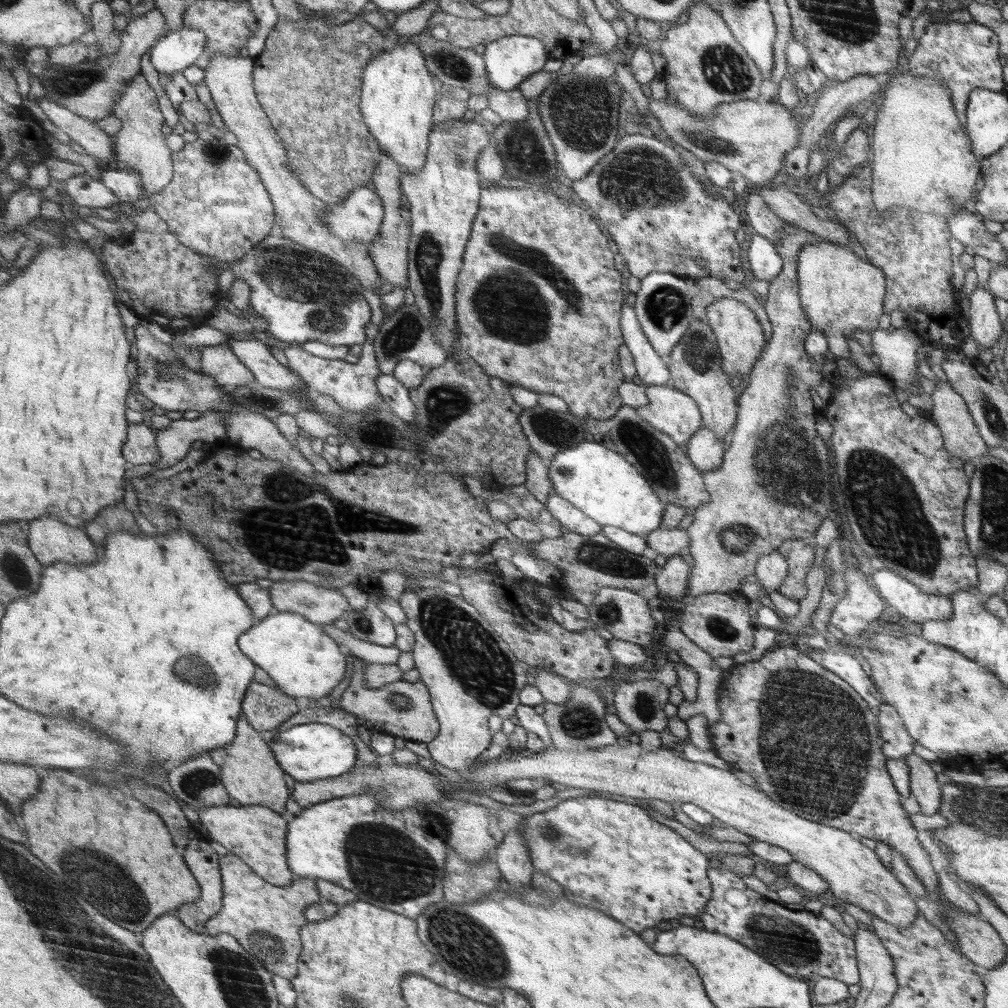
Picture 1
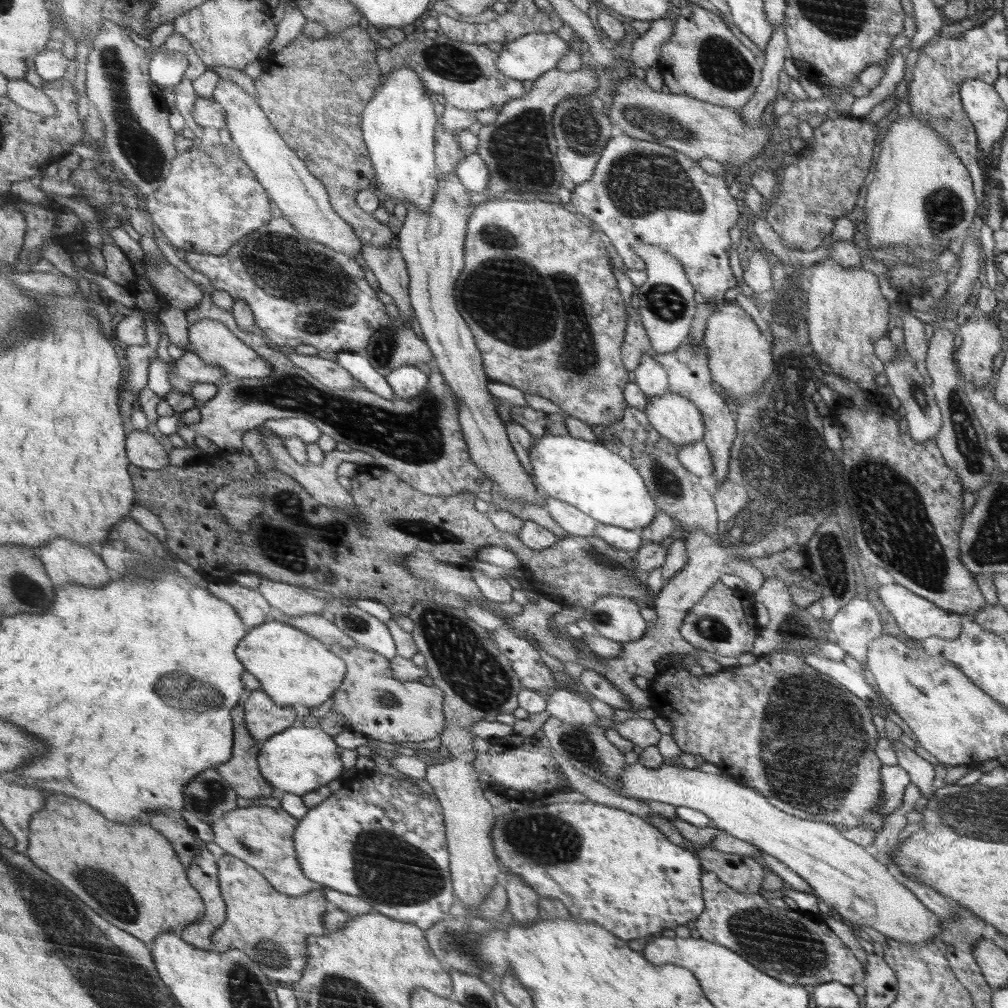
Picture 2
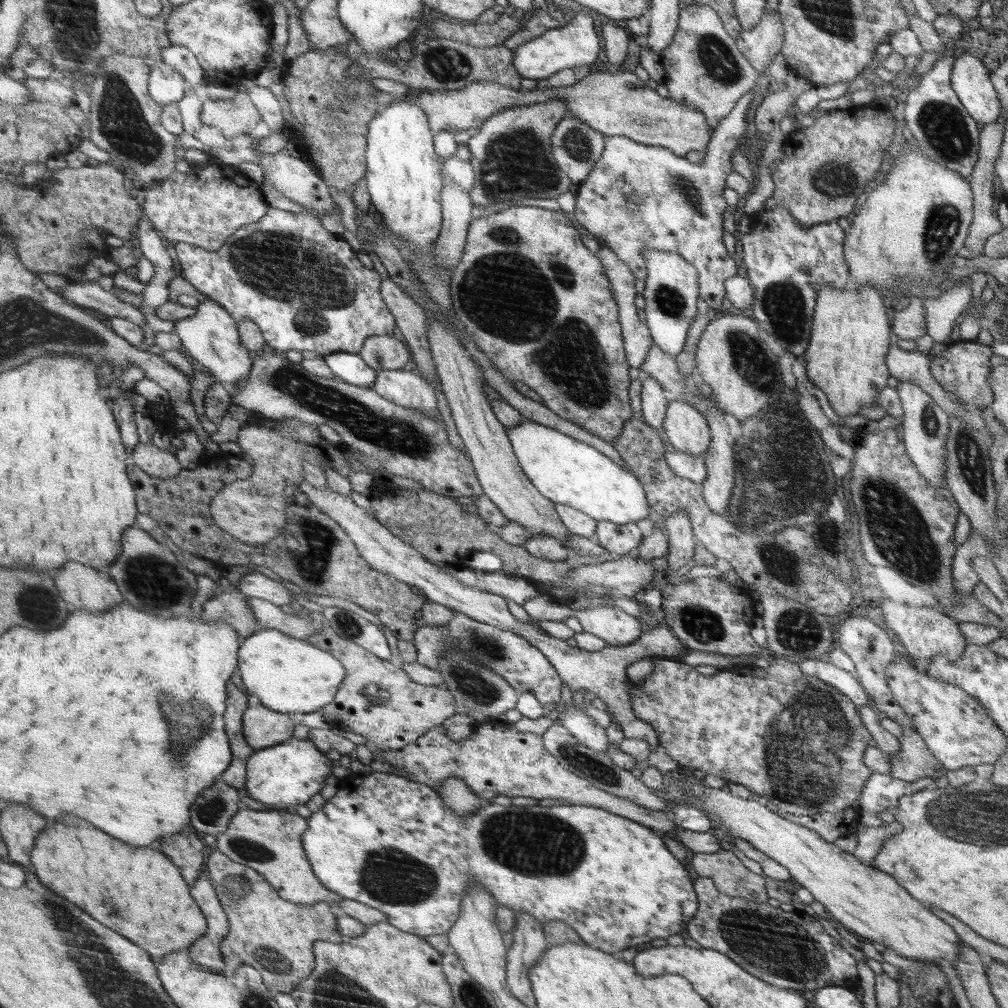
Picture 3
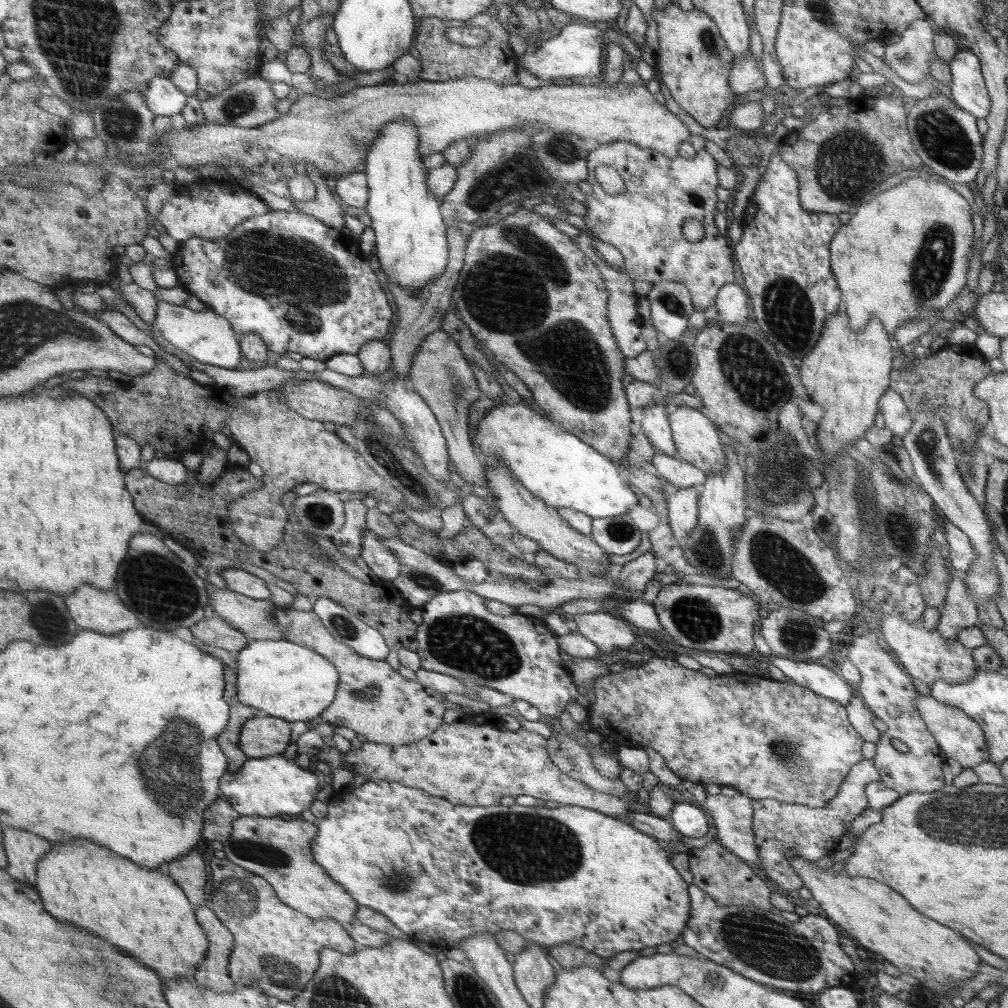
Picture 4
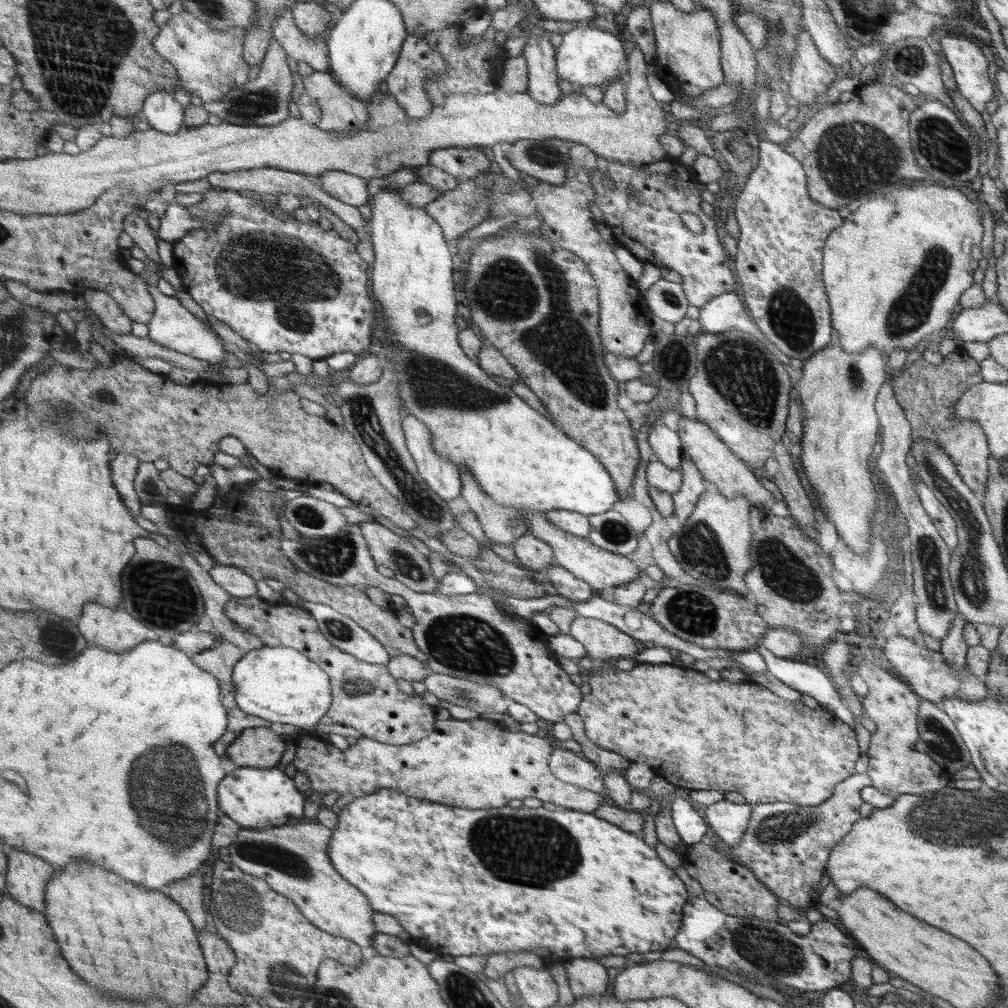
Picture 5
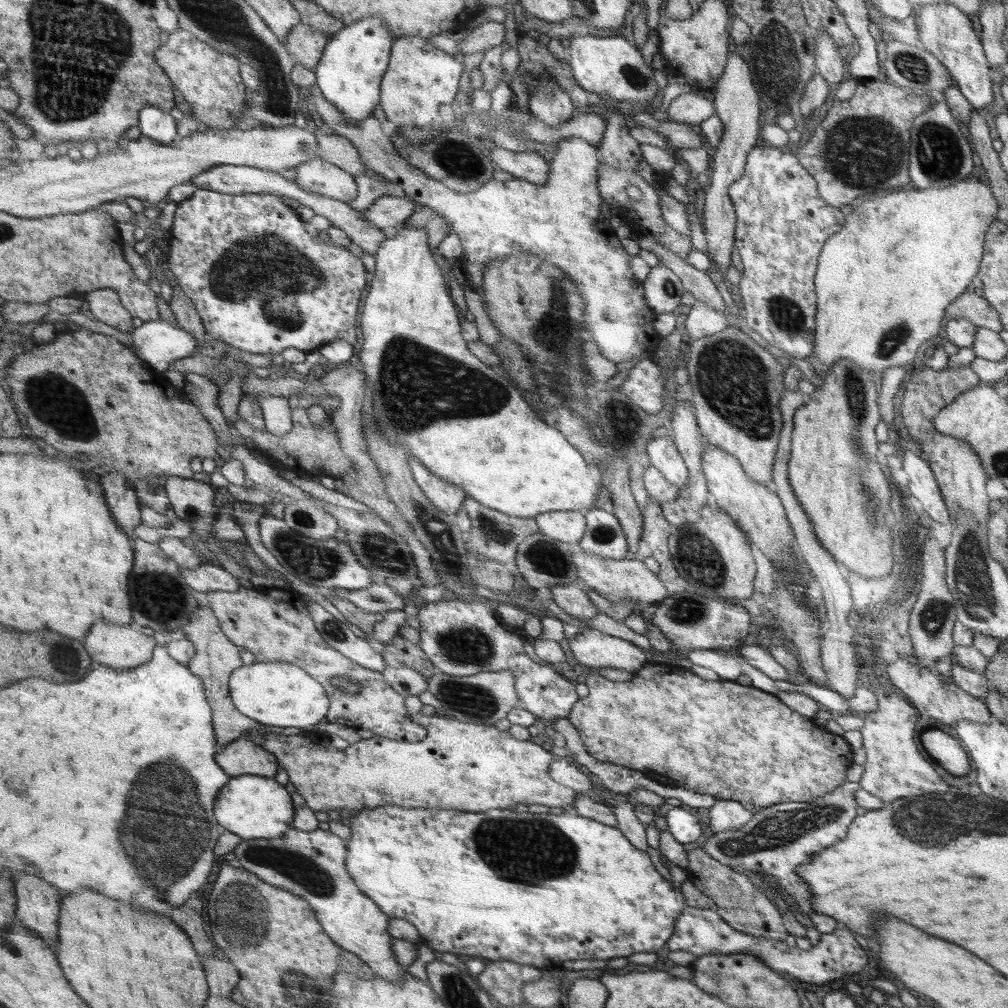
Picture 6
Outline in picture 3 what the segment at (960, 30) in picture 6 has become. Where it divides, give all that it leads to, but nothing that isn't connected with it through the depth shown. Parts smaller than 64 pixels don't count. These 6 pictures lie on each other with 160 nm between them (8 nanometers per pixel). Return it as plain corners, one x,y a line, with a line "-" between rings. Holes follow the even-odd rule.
956,53
951,86
976,122
987,125
998,118
1002,110
1001,102
990,81
990,71
982,60
970,53

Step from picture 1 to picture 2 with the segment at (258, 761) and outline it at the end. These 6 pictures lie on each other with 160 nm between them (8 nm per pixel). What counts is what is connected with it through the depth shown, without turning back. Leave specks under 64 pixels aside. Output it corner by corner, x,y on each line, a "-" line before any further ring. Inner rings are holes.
236,706
236,710
231,710
231,717
236,718
236,758
232,758
232,762
226,761
216,766
216,770
238,797
256,799
277,796
264,780
263,772
260,772
258,756
262,743
252,738
247,729
243,706

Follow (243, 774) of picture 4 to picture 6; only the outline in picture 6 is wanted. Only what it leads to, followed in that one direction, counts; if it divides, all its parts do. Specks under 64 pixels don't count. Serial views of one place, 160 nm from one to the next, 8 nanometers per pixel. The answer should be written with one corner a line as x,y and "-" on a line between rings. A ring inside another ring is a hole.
259,775
231,777
220,795
220,806
215,806
215,815
220,826
240,838
278,838
293,828
294,806
290,793
286,792
276,780

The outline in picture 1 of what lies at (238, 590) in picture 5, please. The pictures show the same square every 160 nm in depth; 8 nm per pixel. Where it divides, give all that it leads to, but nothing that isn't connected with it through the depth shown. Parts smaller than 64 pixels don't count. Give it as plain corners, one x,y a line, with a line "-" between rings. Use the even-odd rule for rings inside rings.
276,582
269,588
269,595
276,611
295,612
318,625
333,623
350,610
339,589
310,582

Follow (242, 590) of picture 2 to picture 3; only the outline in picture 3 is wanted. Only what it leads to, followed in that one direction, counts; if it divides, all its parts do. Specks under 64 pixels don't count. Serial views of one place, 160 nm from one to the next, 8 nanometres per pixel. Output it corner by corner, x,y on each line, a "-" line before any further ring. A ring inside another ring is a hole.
239,590
228,593
222,592
215,599
210,598
204,607
203,618
207,622
223,620
234,630
237,630
238,637
242,641
252,634
255,634
257,620
253,612
247,606
248,596

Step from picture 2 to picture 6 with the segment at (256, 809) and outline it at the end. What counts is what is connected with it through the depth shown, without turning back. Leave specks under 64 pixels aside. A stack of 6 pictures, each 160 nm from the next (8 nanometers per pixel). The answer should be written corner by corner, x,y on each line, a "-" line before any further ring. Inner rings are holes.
288,830
278,838
242,840
234,849
242,869
255,874
272,886
292,891
308,901
327,934
332,934
344,950
352,950
363,959
375,976
388,982
403,978
400,962
393,953
393,938
388,932
390,916
357,886
347,869
348,846
330,830

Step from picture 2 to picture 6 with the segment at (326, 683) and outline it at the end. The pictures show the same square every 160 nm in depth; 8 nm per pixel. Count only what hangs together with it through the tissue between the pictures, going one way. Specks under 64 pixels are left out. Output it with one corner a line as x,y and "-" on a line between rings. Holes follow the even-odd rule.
256,663
242,666
232,673
230,693
236,710
256,719
264,725
288,728
295,726
305,731
312,730
330,710
327,691
315,679
292,663

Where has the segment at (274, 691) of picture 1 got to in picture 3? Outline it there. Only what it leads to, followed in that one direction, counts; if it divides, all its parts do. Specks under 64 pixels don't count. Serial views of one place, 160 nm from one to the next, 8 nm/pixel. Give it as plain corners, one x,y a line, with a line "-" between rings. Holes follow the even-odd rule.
262,704
248,706
244,712
243,734
256,751
283,744
292,737
295,725
288,713
270,710

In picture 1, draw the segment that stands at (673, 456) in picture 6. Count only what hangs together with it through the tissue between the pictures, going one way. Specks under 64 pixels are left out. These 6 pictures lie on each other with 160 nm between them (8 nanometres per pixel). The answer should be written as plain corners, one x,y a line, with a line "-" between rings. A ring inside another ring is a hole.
624,304
621,328
624,344
635,358
635,366
638,368
637,375
640,382
643,382
643,386
666,385
670,378
670,369
664,365
662,356
655,351
651,342
648,342
639,317
630,304

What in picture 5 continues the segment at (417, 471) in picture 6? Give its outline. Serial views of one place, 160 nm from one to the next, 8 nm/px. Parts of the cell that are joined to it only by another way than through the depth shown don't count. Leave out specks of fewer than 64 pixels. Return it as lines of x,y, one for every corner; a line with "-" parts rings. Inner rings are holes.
403,414
401,422
405,444
414,459
418,474
447,503
461,494
460,470
451,460
442,458
432,447
432,434
414,416

